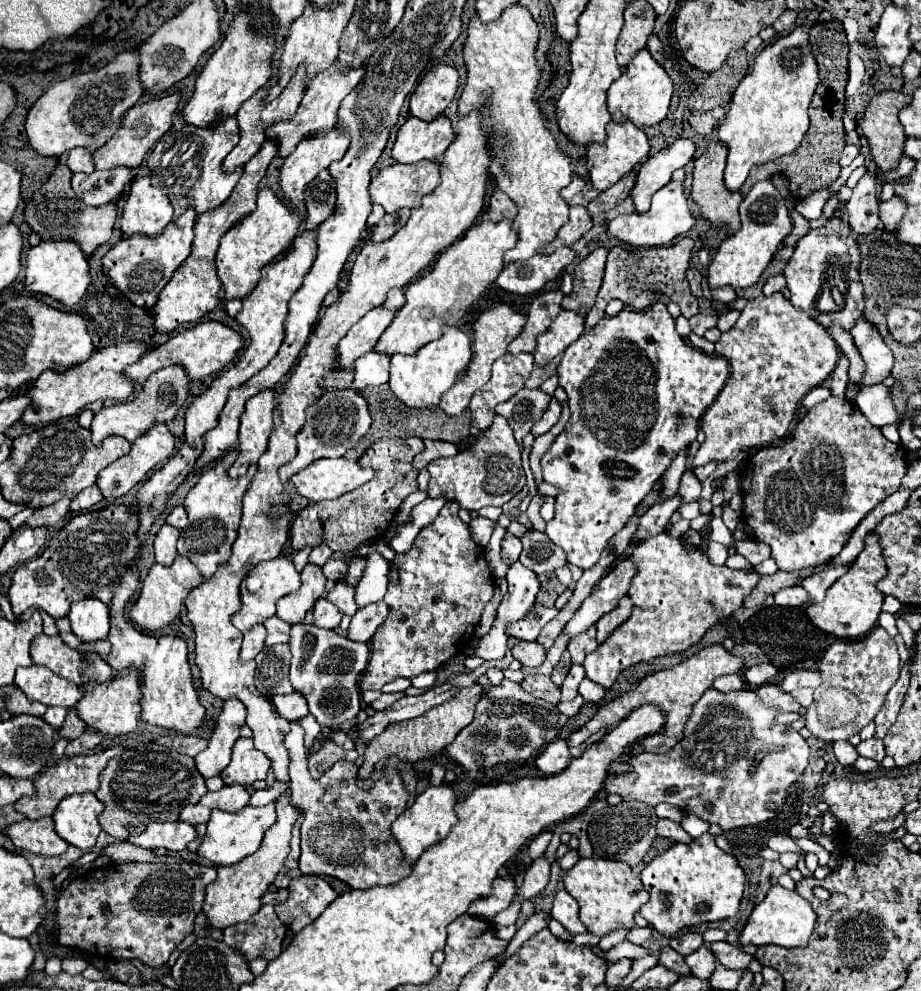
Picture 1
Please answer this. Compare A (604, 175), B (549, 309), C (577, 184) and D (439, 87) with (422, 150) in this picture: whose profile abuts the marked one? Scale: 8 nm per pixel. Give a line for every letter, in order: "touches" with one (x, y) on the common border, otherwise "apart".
A: apart
B: apart
C: apart
D: touches (425, 120)

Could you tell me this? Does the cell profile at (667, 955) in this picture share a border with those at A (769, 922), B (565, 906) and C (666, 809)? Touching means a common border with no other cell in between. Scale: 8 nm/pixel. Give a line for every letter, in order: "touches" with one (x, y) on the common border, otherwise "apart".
A: apart
B: apart
C: apart

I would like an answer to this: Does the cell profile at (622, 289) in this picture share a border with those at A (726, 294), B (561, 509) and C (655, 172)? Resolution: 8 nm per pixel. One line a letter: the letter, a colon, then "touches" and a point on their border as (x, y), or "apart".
A: apart
B: touches (595, 324)
C: apart

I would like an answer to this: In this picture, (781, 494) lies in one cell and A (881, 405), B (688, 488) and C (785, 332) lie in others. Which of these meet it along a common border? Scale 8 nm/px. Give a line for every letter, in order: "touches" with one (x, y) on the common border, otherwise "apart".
A: touches (865, 417)
B: apart
C: touches (778, 441)

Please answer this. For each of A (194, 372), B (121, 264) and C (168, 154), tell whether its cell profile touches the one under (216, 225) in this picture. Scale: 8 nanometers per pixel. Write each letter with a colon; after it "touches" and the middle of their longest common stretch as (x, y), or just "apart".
A: touches (195, 322)
B: touches (180, 263)
C: touches (228, 197)

